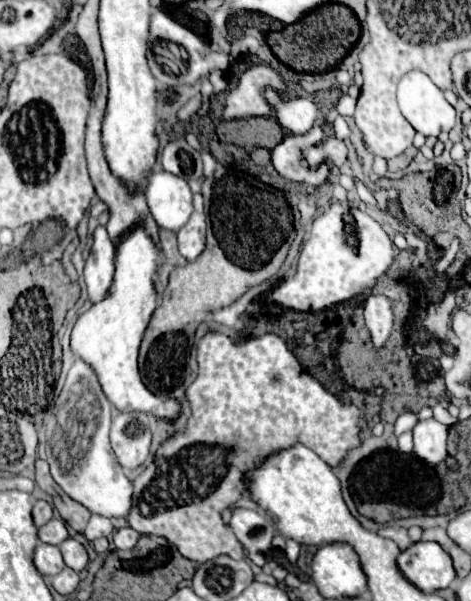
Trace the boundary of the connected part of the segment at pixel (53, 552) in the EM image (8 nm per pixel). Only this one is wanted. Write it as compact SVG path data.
M39 543L35 547L33 563L41 575L49 575L49 577L53 577L55 573L59 573L65 567L65 561L63 561L59 547L47 545L47 543Z

